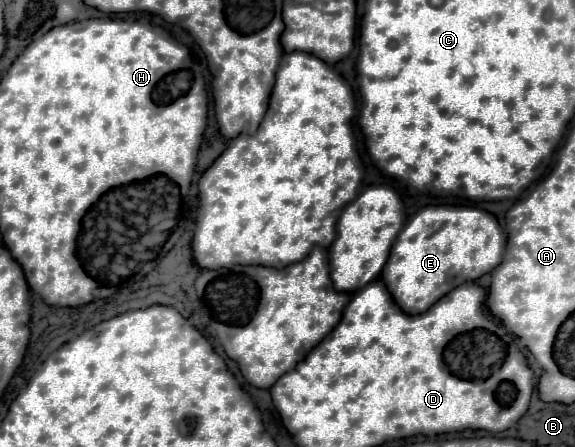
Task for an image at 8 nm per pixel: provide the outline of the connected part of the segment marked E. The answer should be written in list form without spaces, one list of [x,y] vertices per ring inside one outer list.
[[[426,206],[398,234],[380,274],[404,314],[422,314],[452,288],[474,282],[502,260],[506,238],[496,218],[472,206]]]

